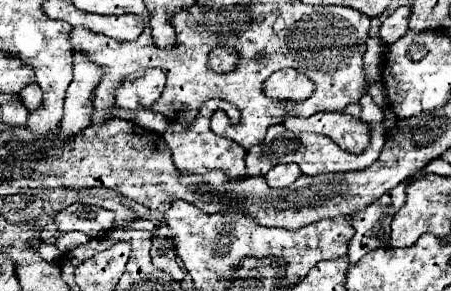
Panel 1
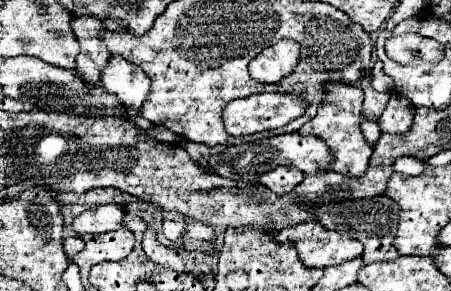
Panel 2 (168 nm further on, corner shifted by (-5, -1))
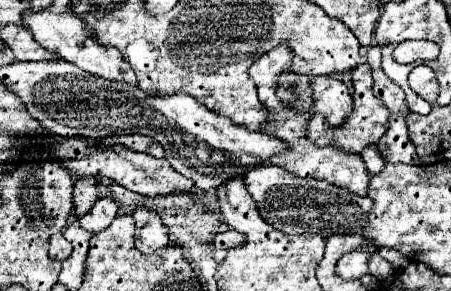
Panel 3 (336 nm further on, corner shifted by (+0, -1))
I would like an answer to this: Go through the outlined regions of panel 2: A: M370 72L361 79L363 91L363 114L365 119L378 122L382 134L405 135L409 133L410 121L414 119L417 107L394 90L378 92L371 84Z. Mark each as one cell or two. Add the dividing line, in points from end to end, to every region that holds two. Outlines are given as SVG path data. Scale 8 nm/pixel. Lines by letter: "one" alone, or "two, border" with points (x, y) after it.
A: two, border (390, 91), (390, 96), (377, 121)

